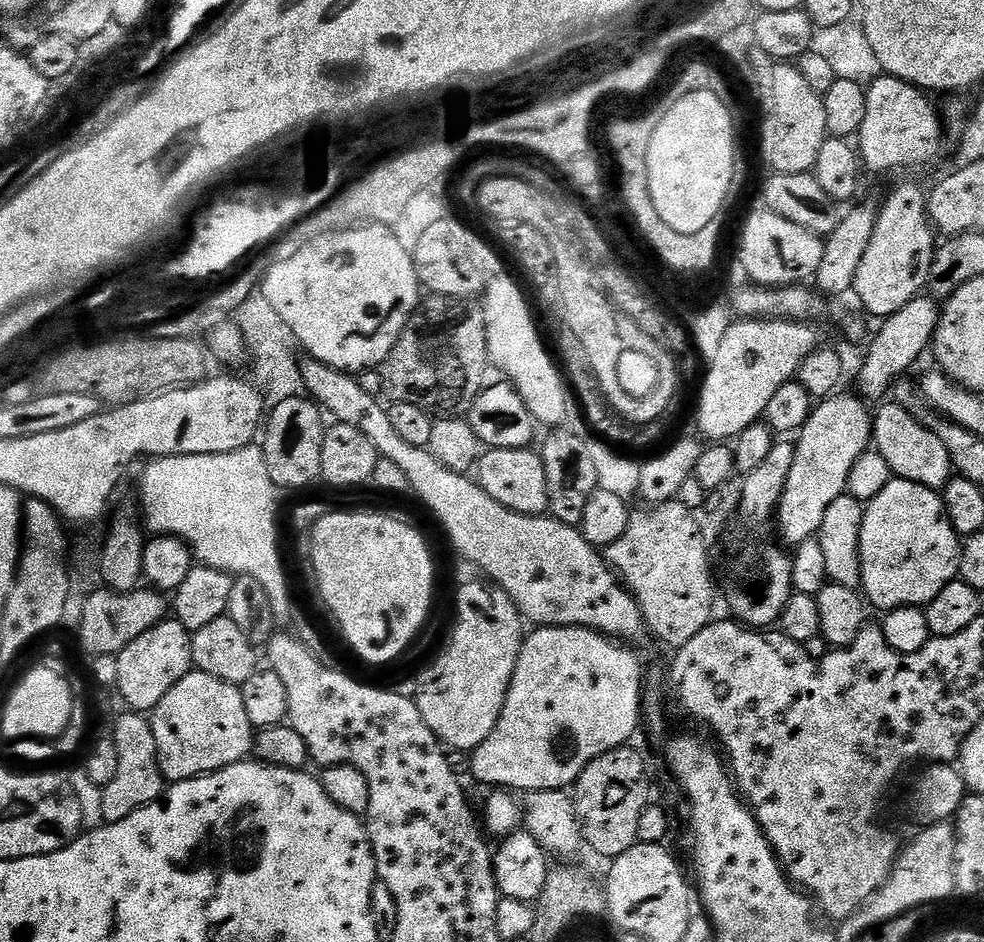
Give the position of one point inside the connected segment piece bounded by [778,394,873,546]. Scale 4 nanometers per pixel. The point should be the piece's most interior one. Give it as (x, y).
(839, 430)

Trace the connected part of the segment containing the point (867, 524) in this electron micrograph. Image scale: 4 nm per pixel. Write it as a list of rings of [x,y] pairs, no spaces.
[[[892,479],[884,487],[882,494],[878,494],[874,499],[867,501],[866,511],[862,518],[862,530],[860,531],[860,565],[862,566],[862,578],[860,579],[860,588],[862,589],[863,599],[871,607],[873,604],[874,607],[880,608],[879,611],[881,613],[892,612],[895,608],[918,608],[927,606],[934,598],[938,598],[938,594],[942,594],[942,590],[946,590],[946,586],[951,580],[957,579],[960,570],[961,547],[961,537],[957,536],[954,526],[949,522],[948,513],[944,510],[941,493],[937,489],[918,486],[909,480]]]

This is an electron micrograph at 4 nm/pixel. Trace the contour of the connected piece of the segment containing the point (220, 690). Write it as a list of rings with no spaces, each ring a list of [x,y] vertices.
[[[187,672],[173,686],[170,694],[166,694],[166,698],[162,698],[162,702],[158,702],[158,706],[152,709],[150,719],[154,730],[154,742],[158,746],[158,766],[165,781],[175,782],[189,780],[195,776],[208,776],[253,755],[254,729],[246,715],[246,706],[242,702],[239,687],[230,682],[222,682],[218,678],[210,678],[210,674],[205,672]]]

